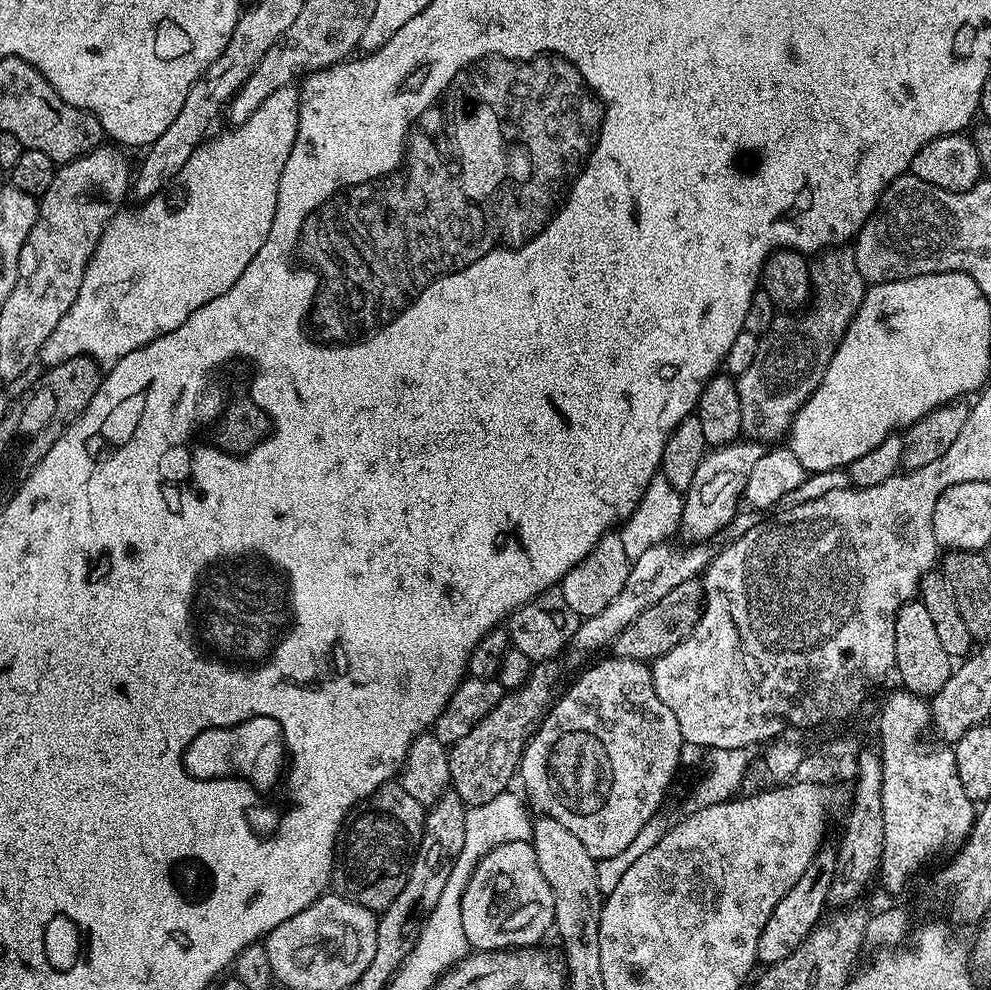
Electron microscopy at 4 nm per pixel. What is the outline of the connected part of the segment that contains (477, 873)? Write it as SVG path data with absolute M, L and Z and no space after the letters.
M526 841L506 842L505 845L500 845L496 849L487 849L483 854L484 857L476 864L476 869L473 870L469 880L465 881L464 892L461 896L462 902L462 926L466 933L469 945L478 952L503 952L513 948L530 948L541 943L547 932L553 927L552 919L554 918L554 894L550 894L550 886L546 886L546 878L542 878L542 870L538 870L538 862L536 855L532 849L532 845Z

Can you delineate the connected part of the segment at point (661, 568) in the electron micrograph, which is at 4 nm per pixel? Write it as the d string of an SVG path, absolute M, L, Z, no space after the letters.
M667 542L667 543L662 543L658 544L656 546L652 546L650 550L646 551L646 554L641 554L638 556L638 558L634 561L631 561L630 567L628 569L628 577L626 578L626 586L622 586L622 591L619 592L615 596L614 599L612 599L606 607L602 610L598 610L598 614L594 614L593 616L586 616L583 617L580 621L580 625L578 626L578 630L574 630L574 638L572 639L572 643L568 645L566 649L566 657L568 656L568 660L572 664L580 664L583 665L585 661L583 662L584 659L587 658L587 656L592 656L595 657L597 654L595 652L600 652L603 650L603 648L607 649L609 645L611 645L612 641L615 640L616 636L618 634L622 634L622 630L626 630L626 626L630 626L630 622L634 622L637 620L637 618L640 617L642 614L642 610L650 610L650 606L654 606L654 602L660 602L663 597L665 597L666 594L670 593L670 590L674 589L674 586L679 586L681 585L682 582L686 581L686 579L694 579L696 577L699 577L701 573L703 573L704 569L707 568L708 563L712 561L712 557L714 555L713 549L708 549L706 545L704 544L692 544L689 546L689 548L679 548L678 545L676 545L676 542Z

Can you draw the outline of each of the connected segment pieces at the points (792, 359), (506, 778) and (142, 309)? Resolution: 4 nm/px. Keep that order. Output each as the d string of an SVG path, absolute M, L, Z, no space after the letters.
M851 247L826 248L822 254L811 261L810 267L812 269L810 303L799 314L776 315L770 322L768 331L759 337L759 352L754 362L750 363L745 373L735 377L738 396L741 398L741 426L745 437L761 436L762 439L768 440L771 436L785 435L796 411L809 400L822 382L834 350L838 350L858 306L862 306L866 285L862 274L858 274L858 266L854 262Z
M552 662L533 663L532 672L522 682L522 686L505 691L503 698L481 721L478 721L464 738L452 745L448 754L450 762L450 788L462 798L462 802L469 809L474 806L480 806L498 794L502 794L514 780L514 752L512 748L519 749L528 743L530 733L544 719L549 708L554 703L554 697L557 695L556 683L560 680L560 672L556 669L557 665Z
M295 87L274 90L274 94L270 94L270 98L266 98L246 122L228 130L232 132L222 133L217 140L209 139L201 144L190 162L182 166L176 175L175 187L167 195L151 196L133 212L117 212L116 217L104 227L102 238L86 266L86 274L82 274L82 290L78 290L74 306L66 310L66 319L186 322L192 310L204 305L214 294L212 271L216 264L212 259L216 252L220 252L219 291L230 290L230 286L242 278L242 270L250 266L254 254L262 250L264 237L270 236L270 226L278 206L282 166L286 166L286 158L290 158L290 148L296 146L300 101Z

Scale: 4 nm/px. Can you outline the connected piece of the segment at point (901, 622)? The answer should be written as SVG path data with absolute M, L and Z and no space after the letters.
M919 598L907 600L901 606L894 622L894 650L896 651L895 675L900 675L900 680L907 691L915 696L931 698L946 686L946 682L954 671L953 657L946 654L942 641L934 631L934 622L930 618L926 606Z

